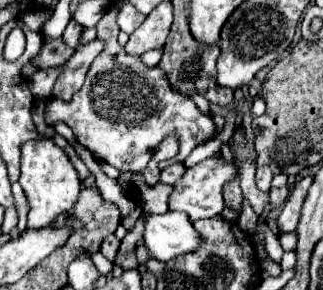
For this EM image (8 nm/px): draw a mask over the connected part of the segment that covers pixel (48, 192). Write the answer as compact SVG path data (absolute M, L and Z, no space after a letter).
M37 138L21 146L21 176L19 184L29 200L29 228L47 228L59 214L71 210L77 202L81 182L65 150L55 146L51 138Z

